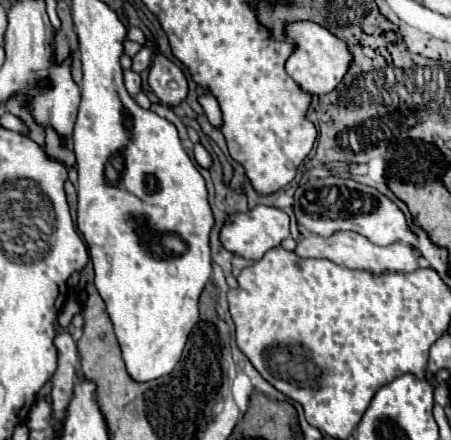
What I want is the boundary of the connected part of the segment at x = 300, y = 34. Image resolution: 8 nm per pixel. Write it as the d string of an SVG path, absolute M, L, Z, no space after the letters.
M307 20L285 24L285 38L295 44L295 50L289 56L287 74L305 92L315 94L315 96L327 94L341 82L341 78L345 76L345 72L349 68L349 62L351 62L351 54L349 54L349 50L347 50L343 40L339 40L333 34L329 34L329 30L325 30L323 26L319 26L315 22L307 22Z

